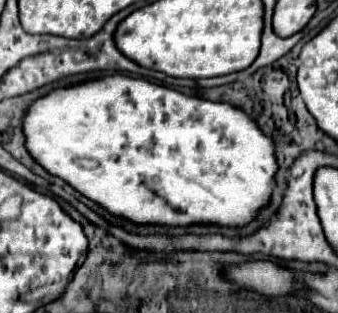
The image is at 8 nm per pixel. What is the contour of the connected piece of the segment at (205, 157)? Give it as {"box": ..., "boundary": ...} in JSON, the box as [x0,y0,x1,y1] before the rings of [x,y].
{"box":[21,75,277,227],"boundary":[[[105,75],[53,89],[29,107],[21,125],[29,155],[49,175],[63,179],[111,215],[133,225],[187,227],[211,223],[219,227],[245,227],[273,195],[277,175],[275,145],[253,117],[235,105],[187,97],[145,79]]]}

